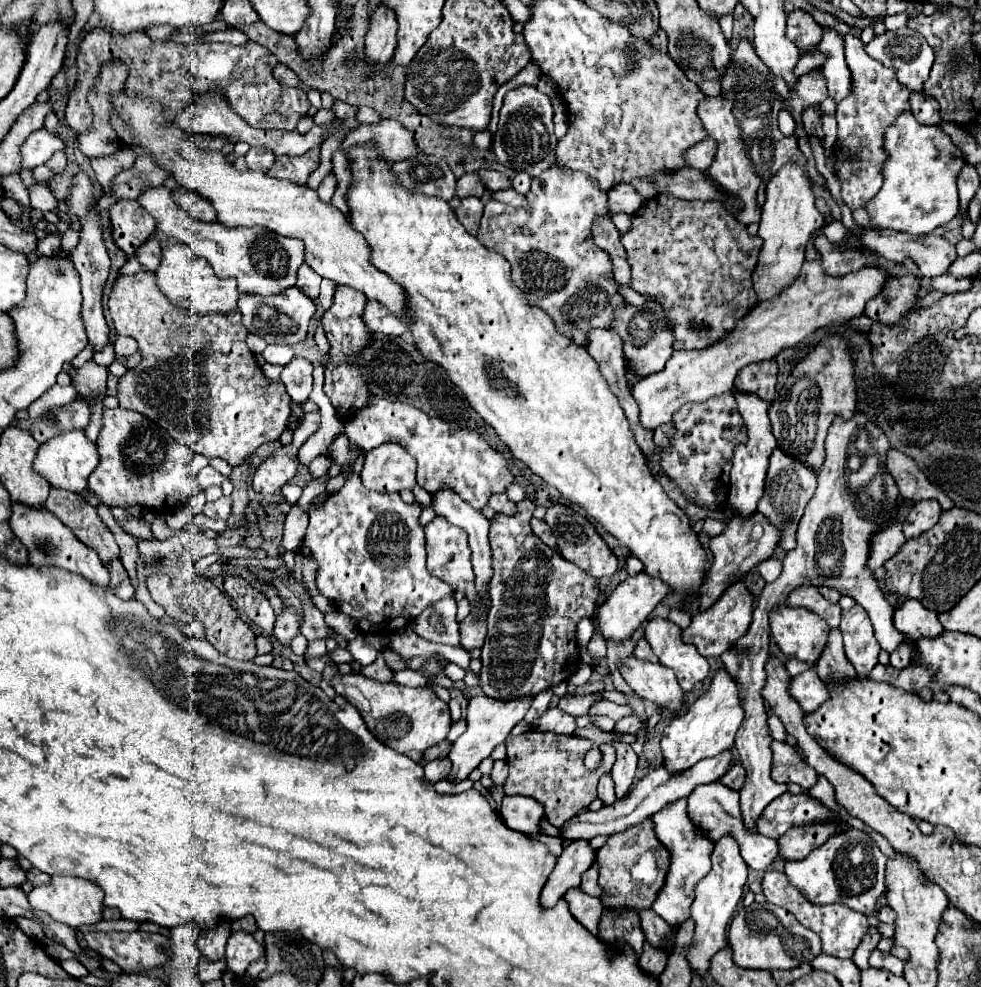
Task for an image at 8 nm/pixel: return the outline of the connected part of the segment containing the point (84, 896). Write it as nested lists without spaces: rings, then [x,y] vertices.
[[[52,877],[52,881],[44,887],[34,887],[32,893],[28,895],[28,901],[34,909],[40,909],[48,913],[54,921],[66,923],[72,929],[82,927],[82,925],[94,925],[102,919],[102,889],[94,885],[92,881],[84,881],[78,877]]]

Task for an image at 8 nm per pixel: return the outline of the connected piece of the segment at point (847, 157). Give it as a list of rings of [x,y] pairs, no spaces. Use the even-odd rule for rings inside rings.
[[[846,35],[844,51],[852,73],[852,91],[836,107],[838,133],[832,155],[836,157],[836,175],[842,183],[842,201],[854,211],[864,207],[882,187],[882,165],[888,159],[884,151],[884,133],[900,113],[910,111],[910,91],[898,83],[894,71],[866,55],[858,37]]]

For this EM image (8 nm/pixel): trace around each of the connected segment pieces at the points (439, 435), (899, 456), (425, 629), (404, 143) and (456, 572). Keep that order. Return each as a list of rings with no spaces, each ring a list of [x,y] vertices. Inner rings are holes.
[[[372,397],[368,409],[346,423],[346,437],[364,453],[382,443],[402,445],[418,461],[418,485],[422,489],[426,489],[430,495],[438,493],[440,489],[450,489],[478,511],[492,495],[504,493],[506,487],[514,483],[508,461],[502,457],[502,453],[494,451],[476,431],[462,429],[438,417],[428,417],[424,411],[406,403]]]
[[[890,449],[886,469],[894,477],[896,485],[900,487],[900,495],[904,501],[918,503],[924,499],[936,499],[940,503],[942,511],[948,511],[954,507],[952,499],[948,499],[948,495],[944,491],[940,491],[936,485],[932,485],[926,479],[926,475],[916,467],[916,463],[912,459],[908,459],[908,455],[904,455],[896,449]]]
[[[446,595],[440,601],[426,607],[420,617],[416,617],[410,627],[426,641],[436,643],[448,643],[458,645],[460,643],[460,631],[456,621],[456,599],[454,595]],[[438,627],[442,631],[438,631]]]
[[[382,119],[378,125],[360,125],[356,131],[352,131],[352,135],[344,139],[342,151],[346,151],[352,145],[364,145],[370,141],[376,143],[376,149],[390,163],[412,159],[418,153],[414,135],[392,119]]]
[[[440,515],[434,517],[434,521],[430,521],[424,527],[424,533],[426,533],[426,551],[428,551],[428,571],[432,571],[432,575],[436,575],[444,583],[448,583],[452,589],[462,589],[472,605],[472,611],[478,609],[480,605],[478,605],[476,591],[474,591],[474,571],[472,571],[472,563],[470,563],[468,535],[464,535],[464,531],[460,531],[460,527],[454,527]]]

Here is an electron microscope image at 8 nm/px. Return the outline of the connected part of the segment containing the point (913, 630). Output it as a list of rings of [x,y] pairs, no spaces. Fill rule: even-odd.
[[[906,601],[904,605],[900,605],[896,609],[894,623],[896,629],[900,629],[912,641],[918,641],[920,637],[934,639],[944,631],[938,621],[938,615],[934,611],[928,611],[920,601]]]

